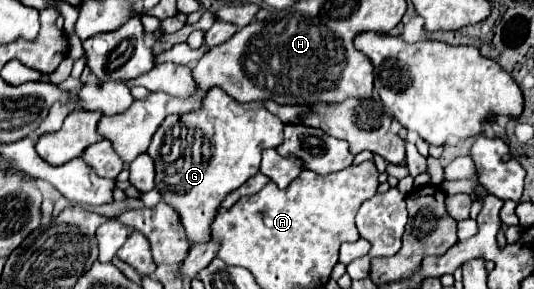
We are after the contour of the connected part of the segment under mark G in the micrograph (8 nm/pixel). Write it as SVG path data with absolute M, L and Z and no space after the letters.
M217 87L207 93L201 111L169 115L163 121L147 153L155 161L155 187L163 201L177 209L191 245L211 237L209 225L223 197L259 171L263 149L275 149L279 143L283 143L283 123L263 103L233 101Z

